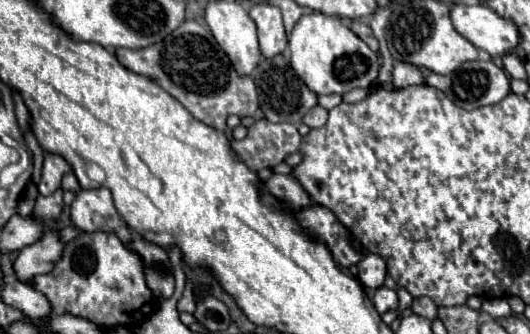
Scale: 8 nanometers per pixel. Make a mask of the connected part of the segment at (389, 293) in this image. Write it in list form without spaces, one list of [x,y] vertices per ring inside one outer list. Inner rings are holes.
[[[379,287],[375,291],[375,297],[373,297],[373,305],[379,313],[385,313],[385,311],[397,311],[399,307],[399,297],[397,297],[397,291],[395,289],[389,289],[389,287]]]

